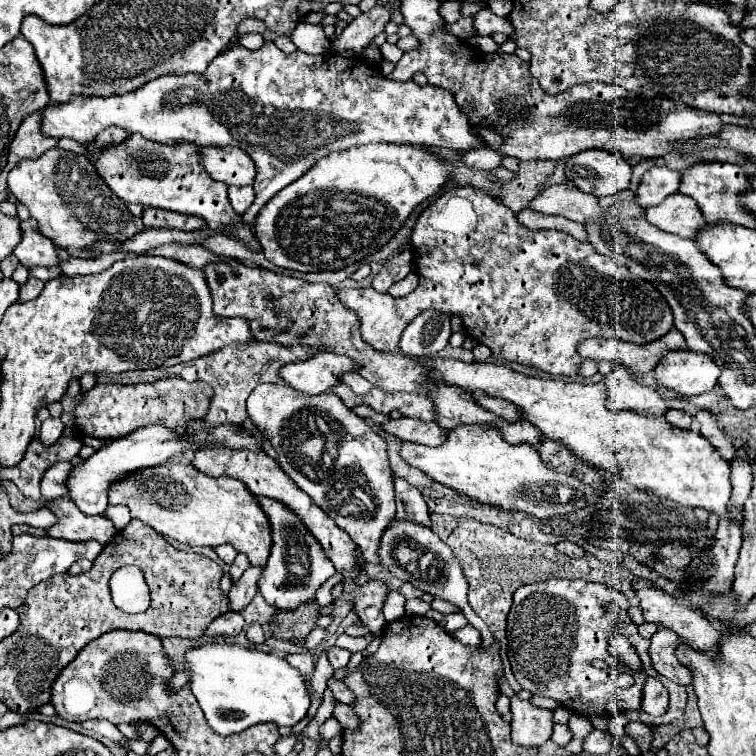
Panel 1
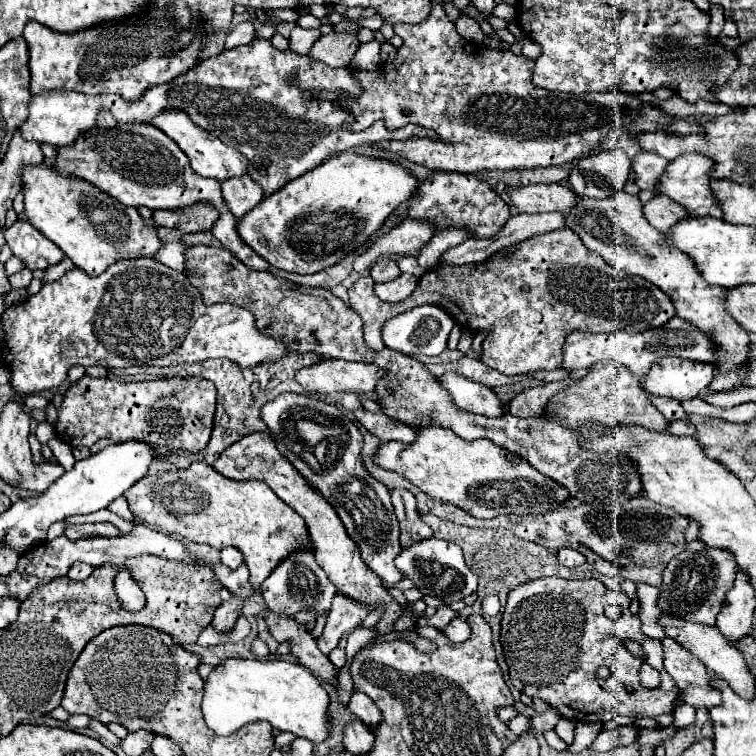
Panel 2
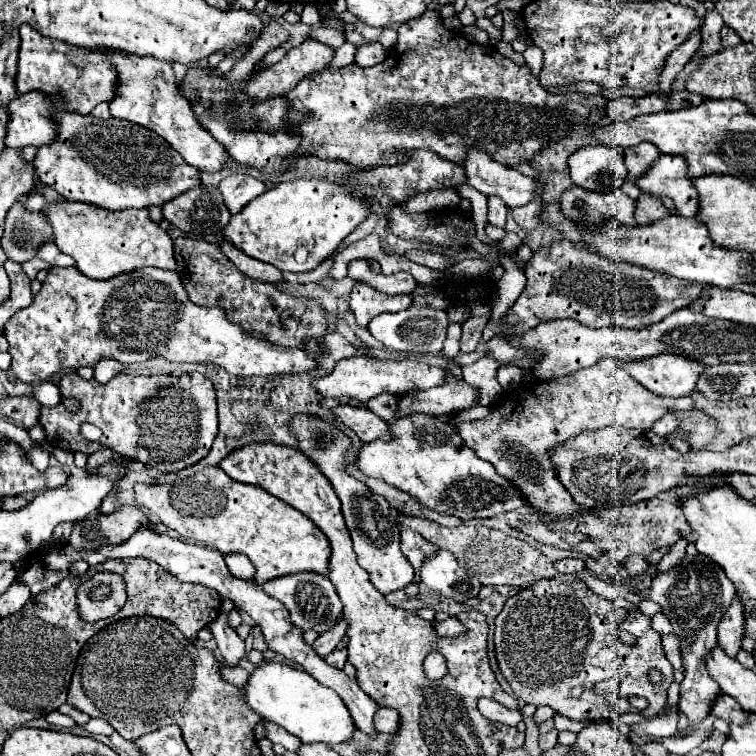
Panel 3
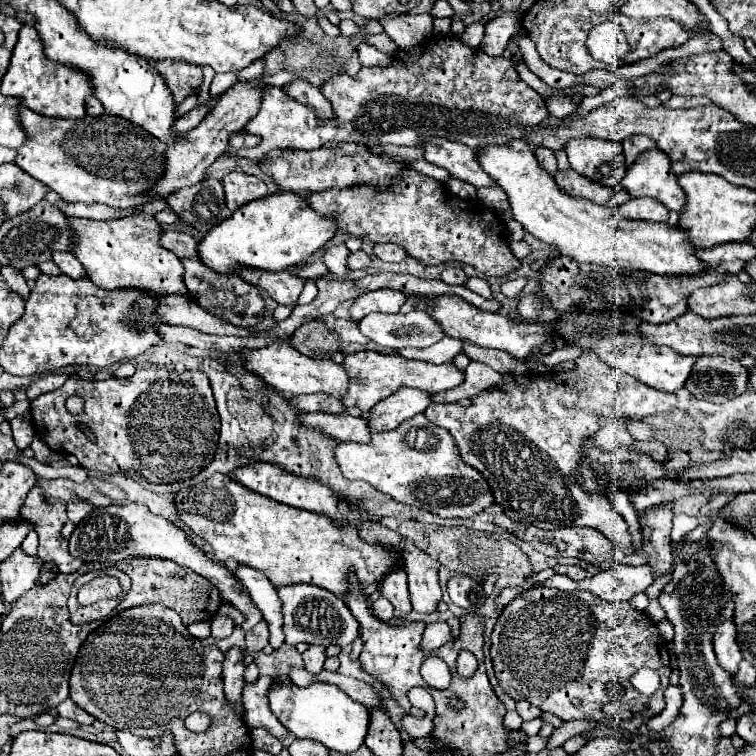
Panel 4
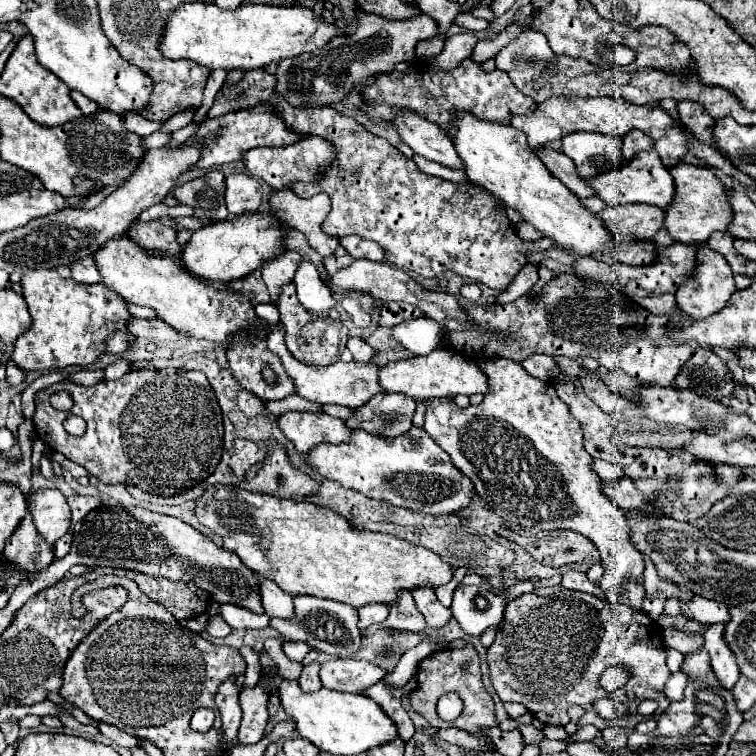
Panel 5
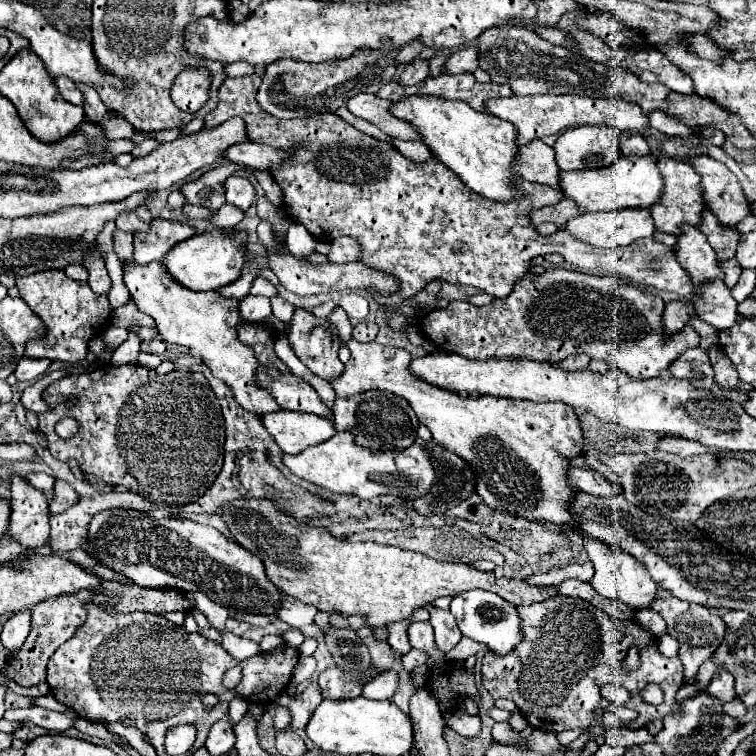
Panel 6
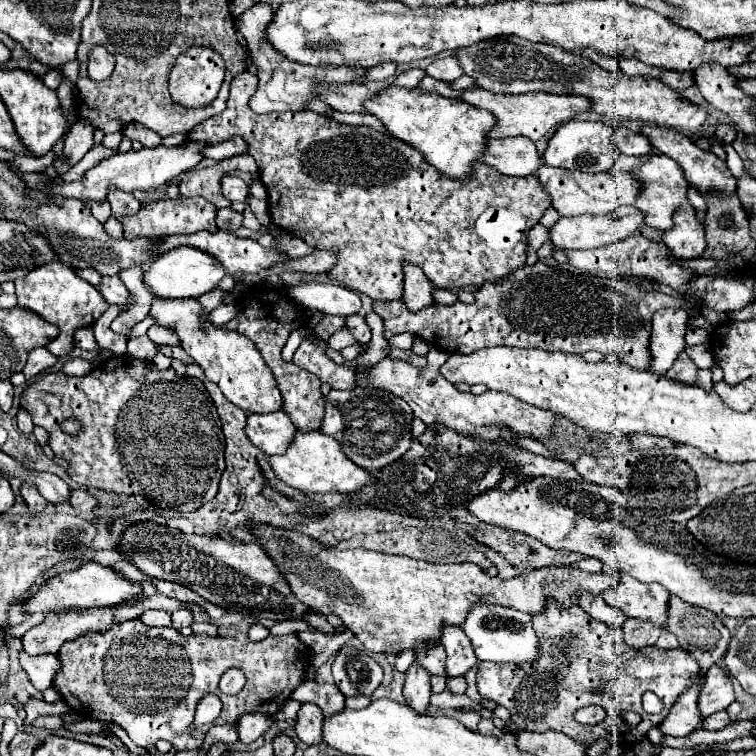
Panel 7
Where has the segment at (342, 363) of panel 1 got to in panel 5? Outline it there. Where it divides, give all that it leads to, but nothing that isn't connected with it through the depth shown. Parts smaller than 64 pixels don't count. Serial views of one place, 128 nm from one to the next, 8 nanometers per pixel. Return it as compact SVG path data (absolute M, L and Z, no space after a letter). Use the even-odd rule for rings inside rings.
M350 338L348 340L348 350L352 352L352 356L354 356L354 362L372 362L374 360L374 356L376 356L376 348L372 348L372 346L368 346L364 340L360 340L360 338ZM434 350L426 356L414 356L398 362L388 362L386 366L378 368L378 382L384 392L404 392L416 400L426 400L426 398L438 398L438 396L458 396L466 394L472 396L476 392L484 394L488 392L488 378L480 370L476 362L466 362L462 356L444 352L444 350Z

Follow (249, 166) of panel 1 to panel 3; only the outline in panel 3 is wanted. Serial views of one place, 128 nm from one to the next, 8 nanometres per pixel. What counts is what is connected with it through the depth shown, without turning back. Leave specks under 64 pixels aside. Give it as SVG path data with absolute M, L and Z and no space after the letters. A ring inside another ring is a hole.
M120 50L110 52L110 58L120 74L116 98L110 102L110 112L114 118L122 118L150 128L152 132L162 136L174 150L178 150L190 166L198 168L200 172L222 172L224 166L228 166L230 156L226 148L198 124L192 114L190 102L178 92L172 64Z

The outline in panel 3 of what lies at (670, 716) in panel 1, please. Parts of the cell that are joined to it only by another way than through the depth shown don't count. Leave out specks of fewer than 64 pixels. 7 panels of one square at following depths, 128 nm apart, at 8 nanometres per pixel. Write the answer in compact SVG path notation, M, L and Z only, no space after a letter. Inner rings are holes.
M538 580L530 588L510 596L496 618L494 644L500 670L514 694L526 704L550 706L570 720L600 722L634 712L634 708L618 708L618 700L624 696L626 686L632 686L632 694L638 696L640 686L646 686L642 696L648 700L650 716L660 714L664 710L660 706L666 704L666 690L674 682L674 668L664 656L660 634L650 628L650 618L634 606L628 606L628 618L620 626L604 622L610 610L612 600L592 592L586 582ZM622 632L632 634L636 644L626 646L620 638ZM650 668L658 668L664 674L662 686L650 686L646 678ZM602 680L620 680L622 690L616 696L600 696L594 692L594 684ZM574 686L584 686L580 698L570 696Z

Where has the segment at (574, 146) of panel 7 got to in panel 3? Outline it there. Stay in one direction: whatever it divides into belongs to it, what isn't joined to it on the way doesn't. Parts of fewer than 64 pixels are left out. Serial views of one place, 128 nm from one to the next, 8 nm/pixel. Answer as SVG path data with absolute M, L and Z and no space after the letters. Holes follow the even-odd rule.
M586 146L568 158L572 182L592 192L612 192L620 188L628 176L624 166L624 150L616 146Z

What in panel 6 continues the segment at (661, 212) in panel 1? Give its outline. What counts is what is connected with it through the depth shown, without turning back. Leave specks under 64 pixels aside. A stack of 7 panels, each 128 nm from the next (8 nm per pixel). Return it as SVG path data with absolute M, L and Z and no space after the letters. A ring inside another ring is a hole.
M626 208L616 212L586 212L572 220L568 220L566 230L576 236L578 240L584 240L598 248L614 248L614 246L628 246L640 238L650 238L654 234L652 214L648 208Z

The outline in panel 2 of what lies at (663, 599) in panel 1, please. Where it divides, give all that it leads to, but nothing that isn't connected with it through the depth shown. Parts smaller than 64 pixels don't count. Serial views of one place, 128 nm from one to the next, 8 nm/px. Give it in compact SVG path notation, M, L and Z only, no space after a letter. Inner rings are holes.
M662 614L660 616L660 626L664 628L666 636L676 640L678 644L682 644L686 650L690 650L694 656L698 656L702 660L702 664L706 666L706 670L714 672L718 678L726 680L732 690L736 694L740 694L742 698L750 700L754 696L754 678L748 670L748 664L746 664L746 658L744 654L728 644L728 640L724 640L724 636L720 636L720 630L716 626L708 626L708 624L696 624L696 622L690 622L690 620L680 620L676 616L668 616L668 614Z

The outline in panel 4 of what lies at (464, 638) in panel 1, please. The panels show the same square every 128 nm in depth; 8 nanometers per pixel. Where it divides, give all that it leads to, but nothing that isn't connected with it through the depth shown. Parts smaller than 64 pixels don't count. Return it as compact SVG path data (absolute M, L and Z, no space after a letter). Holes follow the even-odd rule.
M434 622L434 624L428 624L428 626L426 626L422 646L424 646L426 650L434 650L434 648L444 646L448 640L452 640L450 626L448 626L446 622Z

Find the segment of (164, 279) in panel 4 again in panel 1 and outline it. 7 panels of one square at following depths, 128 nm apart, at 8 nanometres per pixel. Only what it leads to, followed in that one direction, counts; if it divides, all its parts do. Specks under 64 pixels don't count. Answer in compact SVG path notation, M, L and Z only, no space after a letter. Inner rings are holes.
M52 148L40 160L22 160L8 174L8 190L26 204L46 238L78 258L90 258L86 248L94 242L124 242L138 232L126 204L100 180L86 154Z

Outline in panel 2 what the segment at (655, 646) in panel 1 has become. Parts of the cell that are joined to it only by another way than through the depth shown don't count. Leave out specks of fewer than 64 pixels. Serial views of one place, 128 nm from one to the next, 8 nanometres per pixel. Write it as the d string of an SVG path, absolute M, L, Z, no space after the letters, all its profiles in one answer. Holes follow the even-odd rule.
M672 638L662 640L664 648L664 668L682 690L682 700L692 704L694 708L710 708L720 704L720 694L710 688L710 674L688 652L684 646L674 642Z

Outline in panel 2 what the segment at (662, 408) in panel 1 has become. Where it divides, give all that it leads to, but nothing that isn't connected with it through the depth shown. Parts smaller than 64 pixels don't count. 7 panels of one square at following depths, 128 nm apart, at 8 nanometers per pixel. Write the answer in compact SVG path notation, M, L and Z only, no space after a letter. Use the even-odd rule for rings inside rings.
M598 362L590 368L588 376L580 380L578 386L558 392L550 406L556 408L556 416L564 418L564 422L578 424L578 422L600 422L600 424L640 424L644 428L664 432L666 430L666 418L664 414L648 400L648 394L638 386L636 378L616 362Z

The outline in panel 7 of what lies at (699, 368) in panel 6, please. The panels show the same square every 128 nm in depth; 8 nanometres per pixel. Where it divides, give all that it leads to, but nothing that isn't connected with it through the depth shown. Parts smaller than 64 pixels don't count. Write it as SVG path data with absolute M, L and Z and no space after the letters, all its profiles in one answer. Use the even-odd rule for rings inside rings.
M680 352L678 358L674 360L672 368L666 372L668 378L672 380L680 380L680 382L686 382L686 384L696 384L696 376L698 376L698 366L694 364L694 360L686 354L686 352Z

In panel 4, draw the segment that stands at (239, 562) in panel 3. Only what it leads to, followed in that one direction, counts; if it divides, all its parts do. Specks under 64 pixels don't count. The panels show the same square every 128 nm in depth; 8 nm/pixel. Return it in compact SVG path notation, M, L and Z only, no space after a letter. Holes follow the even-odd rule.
M240 564L234 574L250 594L252 602L260 608L264 620L270 626L270 646L280 648L284 644L284 632L282 632L282 610L280 610L280 598L276 594L276 588L268 582L264 572L250 568L246 564Z

